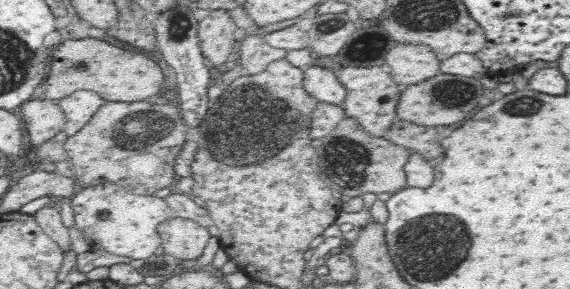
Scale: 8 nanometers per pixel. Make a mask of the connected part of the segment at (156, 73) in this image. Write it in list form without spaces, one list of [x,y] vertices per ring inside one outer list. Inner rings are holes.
[[[95,38],[67,40],[51,52],[49,76],[44,80],[47,88],[42,97],[58,101],[83,88],[97,92],[107,101],[136,103],[160,94],[163,80],[165,78],[162,69],[145,52],[121,50]]]

